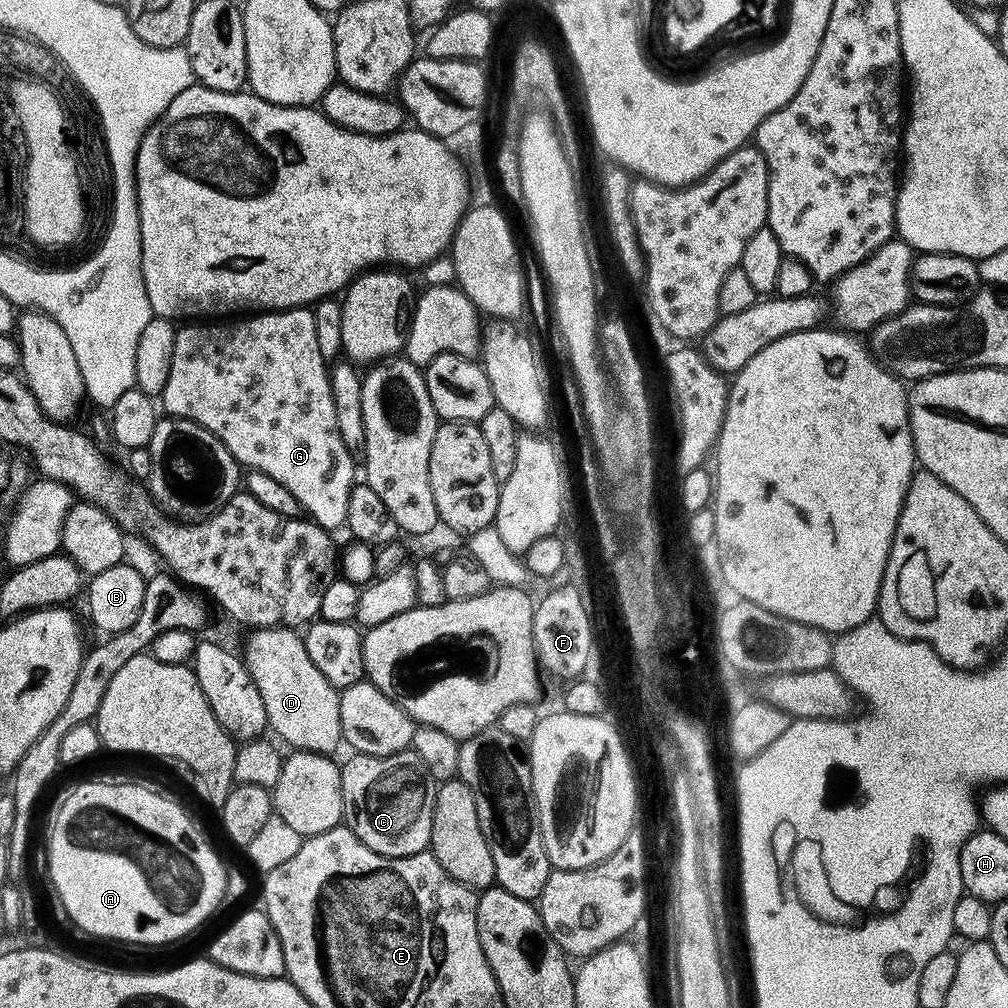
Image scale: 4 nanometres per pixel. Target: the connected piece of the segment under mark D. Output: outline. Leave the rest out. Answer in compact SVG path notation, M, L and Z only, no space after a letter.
M258 628L247 633L248 641L244 644L244 652L242 651L242 659L244 665L250 670L250 678L254 678L254 686L258 686L258 694L262 694L262 703L266 706L266 718L268 719L268 727L274 733L277 732L286 743L289 749L299 750L302 752L322 752L325 754L335 753L336 747L342 744L342 718L340 717L340 692L330 682L326 682L323 674L315 668L314 662L310 662L310 654L306 654L306 646L304 645L303 635L299 631L291 628Z

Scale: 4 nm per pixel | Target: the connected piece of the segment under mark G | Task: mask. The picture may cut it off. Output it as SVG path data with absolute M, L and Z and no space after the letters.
M311 307L264 310L259 314L249 315L247 318L232 318L227 322L188 322L177 327L174 358L170 362L170 378L166 378L166 386L162 393L162 408L163 411L164 408L168 411L165 413L169 417L177 420L189 420L210 430L210 434L218 437L226 446L226 450L230 450L230 454L245 469L270 474L270 478L274 478L274 482L282 482L282 486L286 486L286 490L290 490L290 494L294 494L301 509L315 523L329 530L345 527L346 510L350 506L350 490L358 480L358 464L357 461L356 464L352 461L355 460L354 454L350 450L346 450L346 442L342 442L342 434L338 432L338 414L334 414L330 368L322 358L322 350L318 350L318 334L314 330L314 314Z

